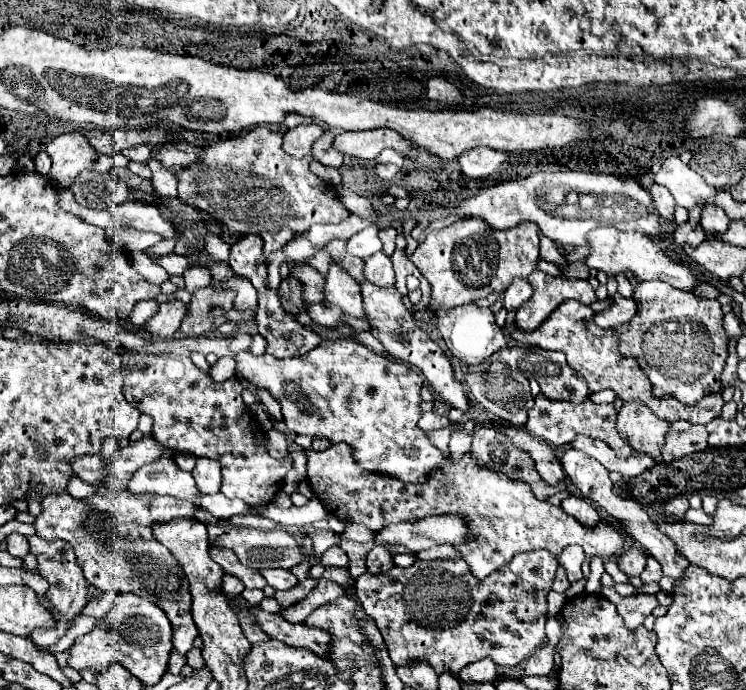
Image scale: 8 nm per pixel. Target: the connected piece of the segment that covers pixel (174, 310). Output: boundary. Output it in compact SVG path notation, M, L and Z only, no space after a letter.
M182 301L160 303L158 313L150 321L146 321L144 331L158 335L158 337L172 337L178 331L184 313L186 313L186 307Z

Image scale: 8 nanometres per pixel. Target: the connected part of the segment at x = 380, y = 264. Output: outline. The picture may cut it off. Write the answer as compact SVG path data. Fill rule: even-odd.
M374 253L364 261L364 277L366 281L378 287L392 287L394 285L394 269L392 261L384 253Z

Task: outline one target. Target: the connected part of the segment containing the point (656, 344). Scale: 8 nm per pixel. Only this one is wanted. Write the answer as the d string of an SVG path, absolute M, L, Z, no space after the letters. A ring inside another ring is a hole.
M660 281L636 285L632 299L638 307L636 315L628 323L614 327L614 333L620 337L618 351L622 357L634 357L638 361L652 383L654 397L674 397L684 405L696 405L702 397L722 391L720 373L728 357L722 305L716 299L682 293ZM678 365L690 365L694 369L694 381L670 381L670 377L662 377L662 369L678 369Z

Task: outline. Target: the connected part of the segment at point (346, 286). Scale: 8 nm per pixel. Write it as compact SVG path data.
M330 265L324 275L324 301L338 305L346 315L362 319L362 297L358 283L338 265Z

